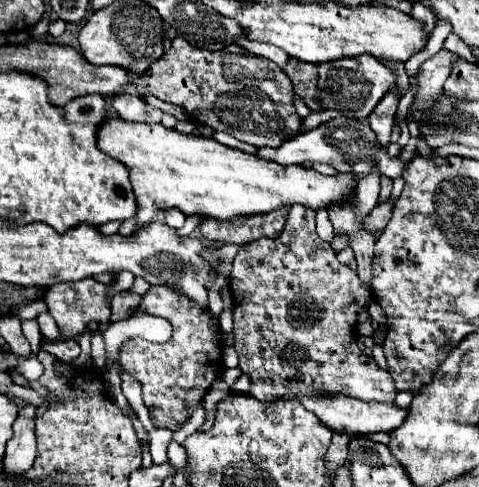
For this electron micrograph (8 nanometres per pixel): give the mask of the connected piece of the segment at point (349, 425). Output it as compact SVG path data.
M288 395L284 399L296 399L300 401L306 409L310 409L330 431L338 431L338 433L350 433L350 435L364 435L364 433L392 433L394 429L398 429L402 425L402 421L408 415L408 409L400 409L394 403L380 403L380 401L360 401L354 397L344 397L344 395L336 395L336 397L294 397Z

